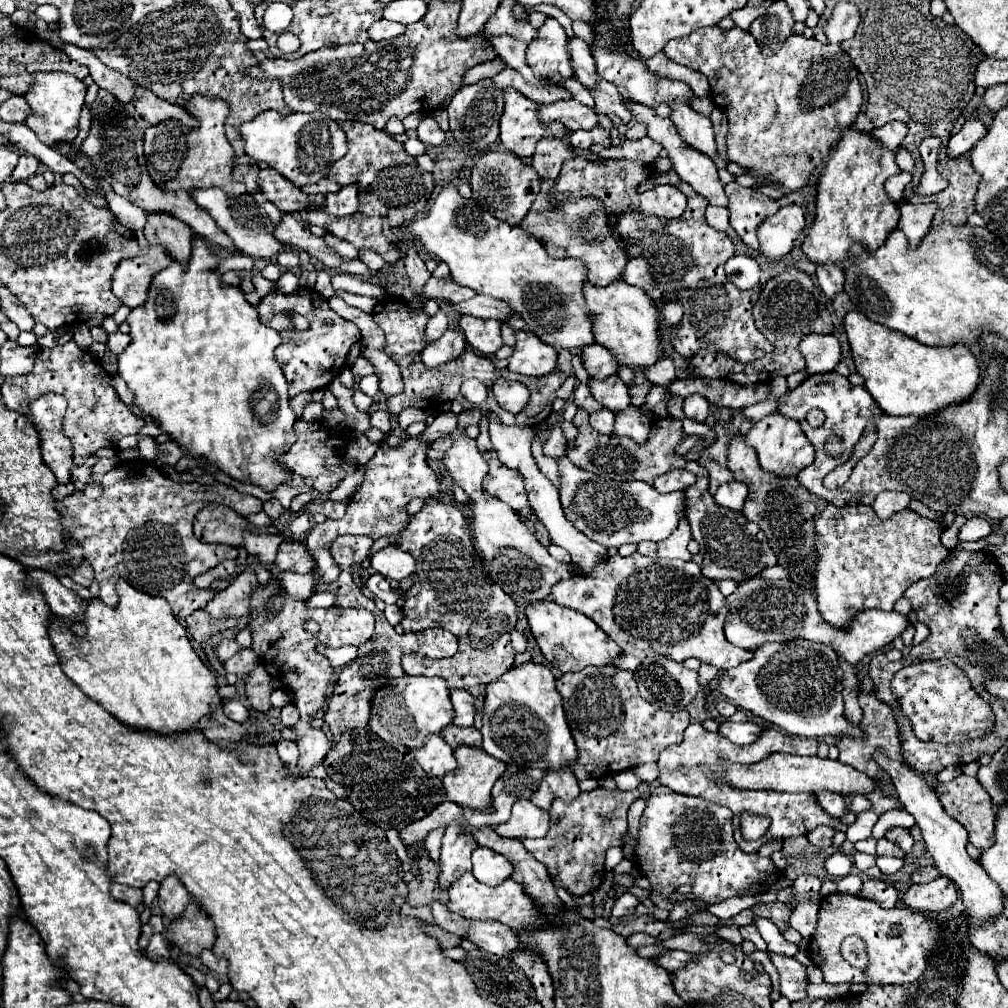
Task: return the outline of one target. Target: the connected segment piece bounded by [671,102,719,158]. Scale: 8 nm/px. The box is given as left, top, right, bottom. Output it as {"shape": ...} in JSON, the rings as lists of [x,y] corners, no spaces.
{"shape":[[[673,102],[671,120],[677,126],[679,136],[685,142],[685,146],[695,148],[697,152],[701,152],[709,158],[717,158],[719,152],[717,152],[717,144],[715,144],[715,136],[713,136],[713,126],[707,116],[697,114],[687,104]]]}

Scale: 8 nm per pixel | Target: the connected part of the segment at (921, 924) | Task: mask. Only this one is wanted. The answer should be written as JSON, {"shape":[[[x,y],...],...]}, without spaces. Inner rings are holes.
{"shape":[[[829,894],[821,898],[821,908],[817,916],[817,932],[809,940],[807,956],[813,964],[823,972],[823,980],[827,984],[905,984],[917,982],[923,978],[929,956],[941,946],[941,928],[929,922],[921,912],[909,908],[891,908],[885,910],[871,900],[849,896],[849,894]],[[847,936],[861,936],[867,942],[869,968],[857,970],[849,966],[849,962],[841,956],[839,946]]]}

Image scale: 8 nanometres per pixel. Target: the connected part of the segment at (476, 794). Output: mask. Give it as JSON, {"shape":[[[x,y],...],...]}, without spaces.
{"shape":[[[473,746],[455,748],[455,758],[457,758],[457,770],[443,778],[447,798],[451,802],[457,802],[463,808],[469,806],[473,810],[489,810],[491,788],[493,788],[495,780],[505,772],[505,768],[507,768],[505,762],[499,762],[497,758],[489,756],[485,750],[479,750],[479,748],[473,748]]]}

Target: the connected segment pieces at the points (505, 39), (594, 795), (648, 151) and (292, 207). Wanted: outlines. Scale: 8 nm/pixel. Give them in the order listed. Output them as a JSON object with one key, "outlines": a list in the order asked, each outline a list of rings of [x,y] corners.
{"outlines":[[[[493,36],[491,38],[491,44],[495,48],[495,52],[507,62],[507,66],[511,66],[513,70],[521,72],[523,78],[531,84],[547,84],[543,80],[539,80],[533,70],[529,68],[529,64],[525,62],[525,50],[527,50],[527,42],[521,42],[521,40],[515,40],[515,38],[509,38],[509,36]]],[[[605,790],[581,792],[577,800],[555,800],[549,816],[551,828],[543,838],[523,840],[527,852],[531,852],[549,870],[549,876],[559,882],[561,888],[575,896],[591,894],[599,888],[605,876],[605,852],[611,846],[621,846],[621,838],[627,834],[627,810],[639,798],[639,790]]],[[[643,138],[643,140],[621,140],[619,146],[591,146],[589,152],[597,154],[599,158],[603,160],[609,160],[609,158],[629,158],[629,160],[641,160],[643,164],[653,164],[657,158],[659,158],[659,152],[661,152],[661,146],[655,144],[651,138]]],[[[269,168],[259,172],[257,184],[269,202],[273,202],[279,210],[289,212],[289,214],[297,212],[301,208],[313,208],[315,204],[325,202],[325,196],[321,196],[321,194],[307,196],[297,186],[293,186],[287,178],[281,178],[281,174],[277,174],[275,170],[269,170]]]]}

